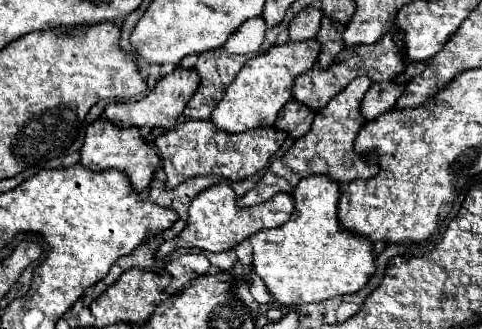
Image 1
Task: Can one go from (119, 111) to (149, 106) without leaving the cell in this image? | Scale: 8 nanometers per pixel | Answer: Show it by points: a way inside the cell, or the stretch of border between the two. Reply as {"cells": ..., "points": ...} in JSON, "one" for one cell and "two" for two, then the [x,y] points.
{"cells":"one","points":[[134,108]]}

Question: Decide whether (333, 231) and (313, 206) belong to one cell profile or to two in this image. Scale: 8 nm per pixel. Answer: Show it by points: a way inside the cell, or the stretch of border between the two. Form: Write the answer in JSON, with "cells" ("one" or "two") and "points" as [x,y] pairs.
{"cells":"one","points":[[317,214]]}

